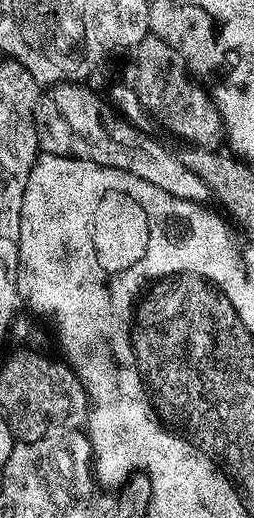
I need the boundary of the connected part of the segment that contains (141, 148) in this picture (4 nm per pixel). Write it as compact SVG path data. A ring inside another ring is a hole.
M61 82L48 90L51 91L48 94L46 91L35 103L35 127L42 153L66 154L109 168L133 172L133 176L149 180L149 184L156 188L194 202L203 202L208 197L205 180L201 180L201 176L193 176L178 153L170 154L157 139L139 130L143 128L112 109L106 97L98 98L87 84Z

